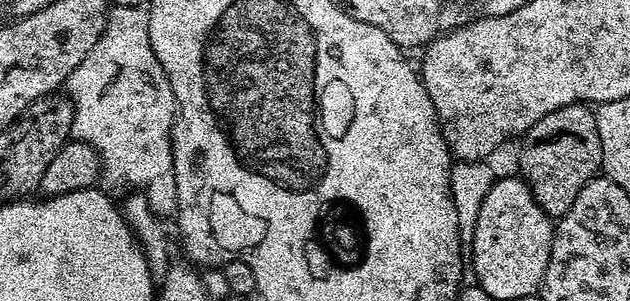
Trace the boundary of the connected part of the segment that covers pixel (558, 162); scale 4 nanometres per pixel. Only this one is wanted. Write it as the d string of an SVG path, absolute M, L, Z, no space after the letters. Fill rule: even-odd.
M574 102L571 106L557 108L541 116L541 120L527 130L522 142L518 173L533 192L537 204L541 204L552 220L558 220L573 208L577 192L581 192L587 181L600 173L603 164L601 136L597 132L592 107Z

